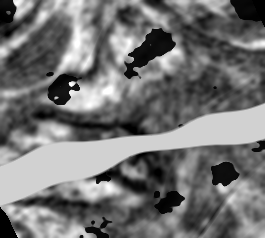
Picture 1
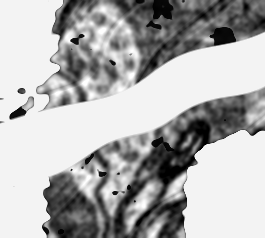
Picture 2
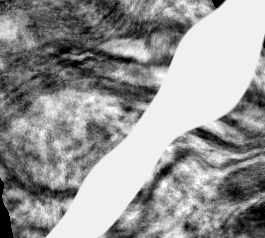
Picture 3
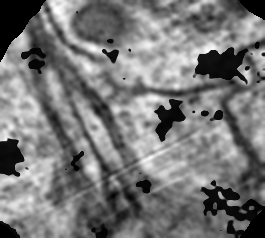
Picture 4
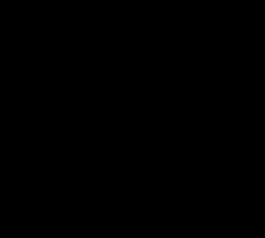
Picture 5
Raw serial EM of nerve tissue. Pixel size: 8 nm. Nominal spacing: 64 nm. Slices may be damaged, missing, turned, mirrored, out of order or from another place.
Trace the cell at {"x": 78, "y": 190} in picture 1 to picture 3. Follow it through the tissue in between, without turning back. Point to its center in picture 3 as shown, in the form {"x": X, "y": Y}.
{"x": 116, "y": 49}

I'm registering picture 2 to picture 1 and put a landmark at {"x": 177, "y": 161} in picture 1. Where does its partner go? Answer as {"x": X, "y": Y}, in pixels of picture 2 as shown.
{"x": 194, "y": 116}

